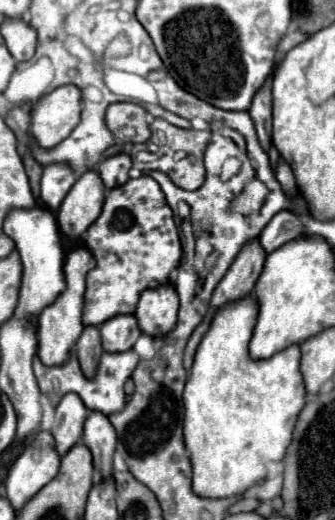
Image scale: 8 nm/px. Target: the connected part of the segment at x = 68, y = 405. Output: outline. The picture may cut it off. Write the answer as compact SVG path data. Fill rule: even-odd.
M65 394L59 406L55 408L55 422L51 426L51 434L55 438L55 450L59 456L67 454L83 436L83 422L89 410L83 406L77 394Z

